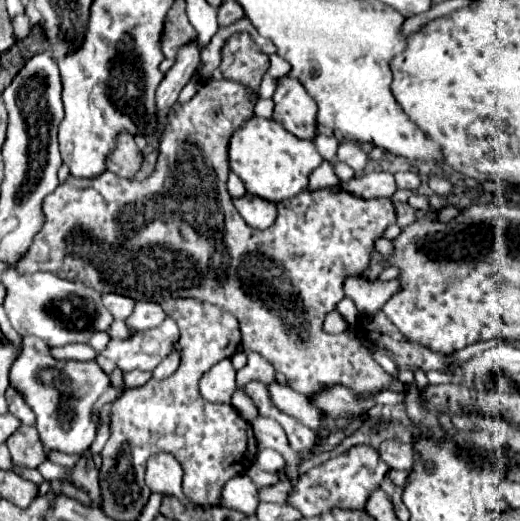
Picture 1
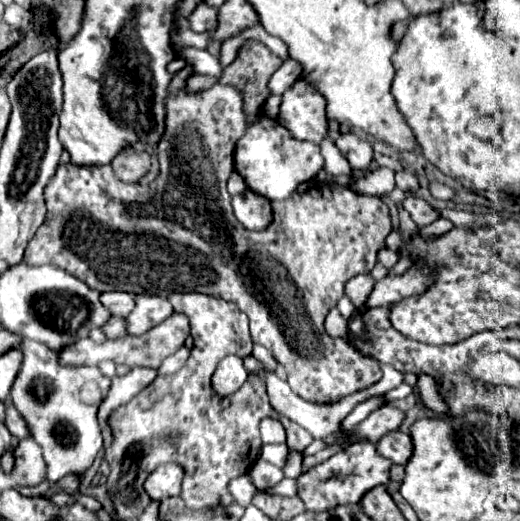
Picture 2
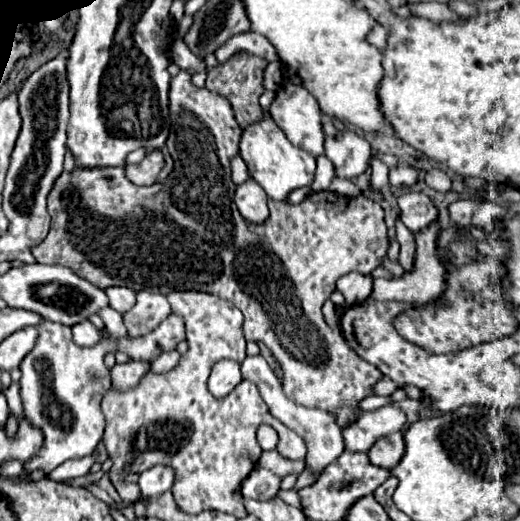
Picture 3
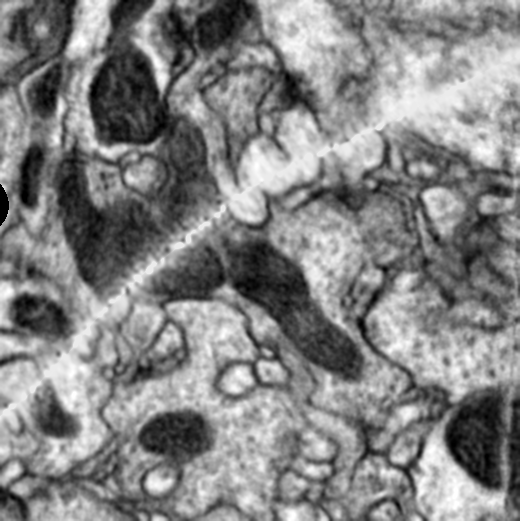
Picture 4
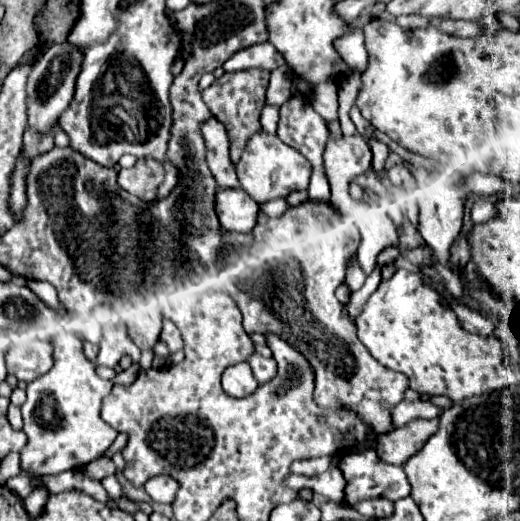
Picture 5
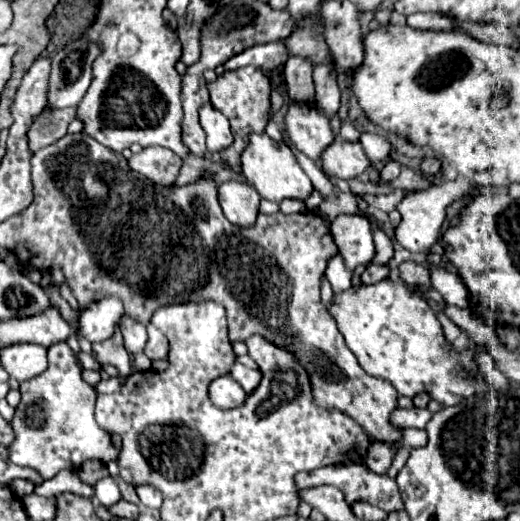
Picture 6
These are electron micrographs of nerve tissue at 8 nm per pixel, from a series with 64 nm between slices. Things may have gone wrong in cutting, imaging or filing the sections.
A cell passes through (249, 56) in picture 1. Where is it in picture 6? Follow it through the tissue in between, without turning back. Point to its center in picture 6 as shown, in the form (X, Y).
(242, 97)

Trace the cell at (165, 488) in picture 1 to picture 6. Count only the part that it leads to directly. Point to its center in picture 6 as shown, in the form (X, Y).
(151, 497)

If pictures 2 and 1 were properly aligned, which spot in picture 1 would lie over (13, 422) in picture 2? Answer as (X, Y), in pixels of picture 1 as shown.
(10, 409)

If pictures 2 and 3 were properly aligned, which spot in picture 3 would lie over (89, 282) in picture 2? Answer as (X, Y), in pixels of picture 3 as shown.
(97, 275)

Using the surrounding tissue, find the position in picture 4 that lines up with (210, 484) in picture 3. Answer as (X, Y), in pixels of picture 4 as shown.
(223, 481)

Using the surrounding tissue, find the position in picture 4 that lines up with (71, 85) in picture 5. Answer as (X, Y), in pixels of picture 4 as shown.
(73, 89)

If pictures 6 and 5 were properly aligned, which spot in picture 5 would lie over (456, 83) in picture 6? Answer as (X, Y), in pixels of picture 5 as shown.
(450, 86)

